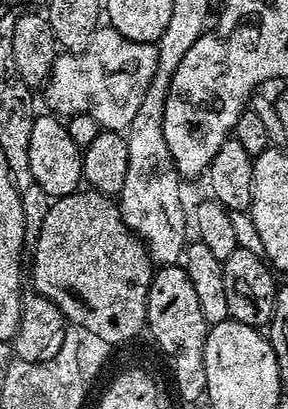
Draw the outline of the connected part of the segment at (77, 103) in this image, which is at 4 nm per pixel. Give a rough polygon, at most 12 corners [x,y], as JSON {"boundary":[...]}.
{"boundary":[[98,26],[58,54],[44,88],[58,116],[124,132],[157,49]]}

